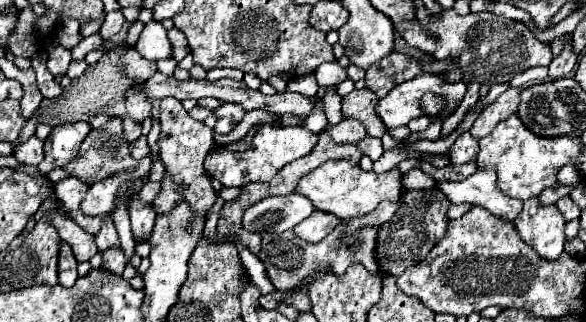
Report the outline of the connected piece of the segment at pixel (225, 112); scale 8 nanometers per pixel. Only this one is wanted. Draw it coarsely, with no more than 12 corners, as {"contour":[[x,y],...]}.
{"contour":[[221,102],[215,132],[229,134],[245,116],[241,104]]}

